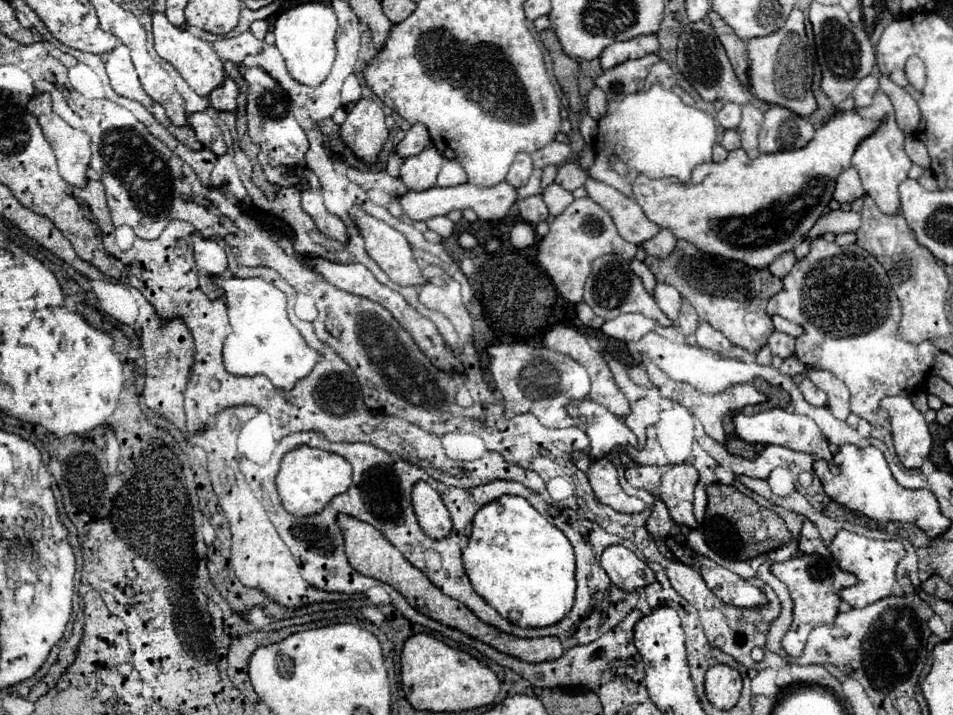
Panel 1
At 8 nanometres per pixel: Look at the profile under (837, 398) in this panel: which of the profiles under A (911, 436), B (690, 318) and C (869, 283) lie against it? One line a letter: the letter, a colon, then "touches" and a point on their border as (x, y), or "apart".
A: apart
B: apart
C: touches (839, 380)

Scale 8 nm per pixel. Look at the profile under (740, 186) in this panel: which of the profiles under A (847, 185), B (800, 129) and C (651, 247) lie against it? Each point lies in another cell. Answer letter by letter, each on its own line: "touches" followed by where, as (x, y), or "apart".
A: touches (837, 179)
B: touches (792, 148)
C: touches (671, 232)

